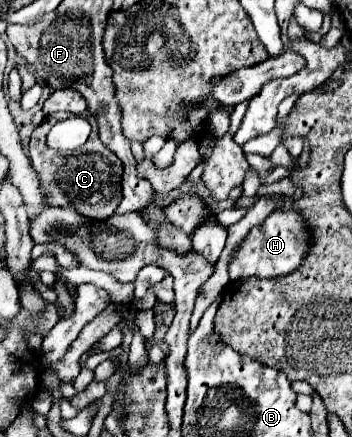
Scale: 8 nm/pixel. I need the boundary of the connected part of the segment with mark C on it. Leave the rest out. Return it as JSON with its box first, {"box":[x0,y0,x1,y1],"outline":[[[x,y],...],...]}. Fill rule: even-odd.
{"box":[30,113,122,219],"outline":[[[56,113],[56,115],[48,115],[44,119],[44,123],[32,133],[32,143],[30,143],[30,159],[32,159],[32,167],[40,179],[40,189],[44,191],[44,195],[48,195],[46,203],[50,205],[74,205],[76,211],[80,211],[82,215],[88,215],[88,219],[106,219],[108,215],[112,215],[120,203],[120,179],[122,179],[122,163],[120,159],[116,159],[116,155],[112,155],[112,151],[108,151],[106,155],[106,147],[100,143],[98,139],[98,131],[96,131],[96,119],[92,121],[92,133],[86,141],[86,145],[82,145],[80,149],[72,151],[70,155],[62,155],[62,151],[58,153],[56,149],[50,149],[44,141],[46,133],[50,131],[50,127],[54,125],[54,121],[62,121],[66,117],[72,117],[70,113]]]}

